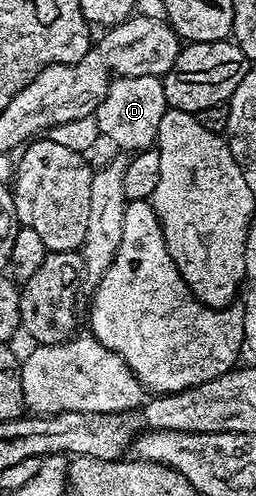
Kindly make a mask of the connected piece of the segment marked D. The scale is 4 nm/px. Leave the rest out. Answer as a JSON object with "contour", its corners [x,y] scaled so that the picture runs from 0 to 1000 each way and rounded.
{"contour":[[[590,151],[441,155],[438,161],[430,161],[418,192],[395,202],[395,210],[383,212],[371,230],[383,264],[398,278],[414,280],[414,276],[430,276],[430,280],[473,298],[461,300],[473,304],[594,300],[617,290],[613,266],[621,264],[625,240],[637,238],[648,218],[633,157],[594,155]]]}

